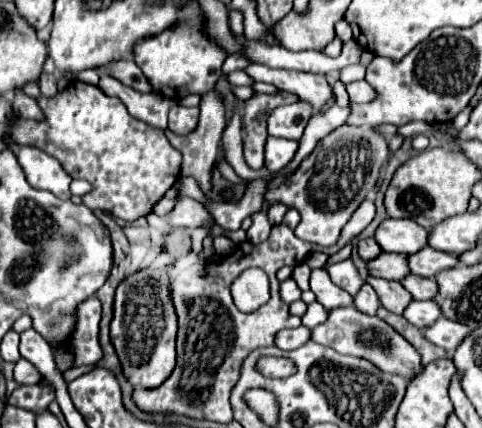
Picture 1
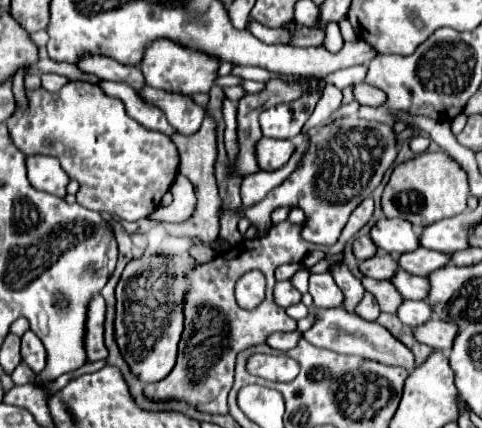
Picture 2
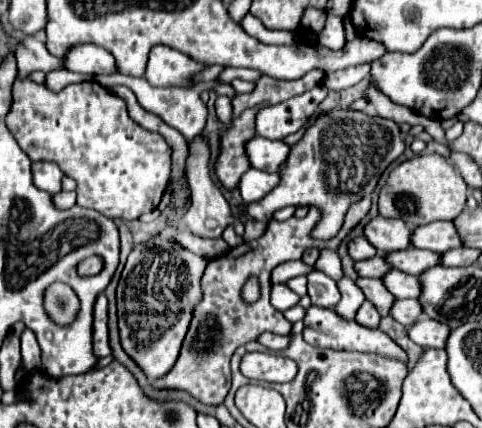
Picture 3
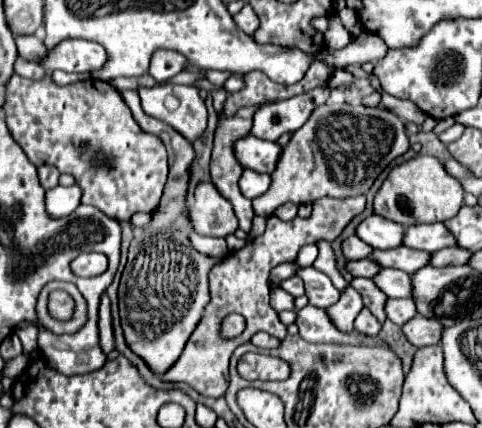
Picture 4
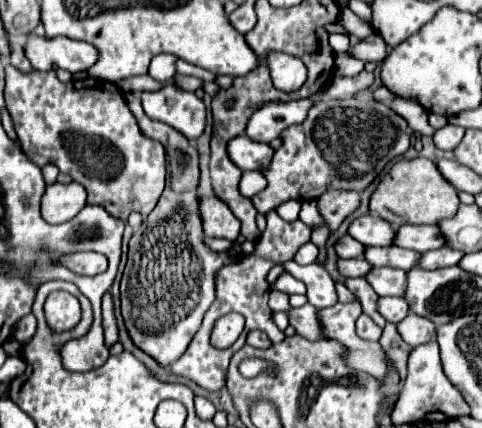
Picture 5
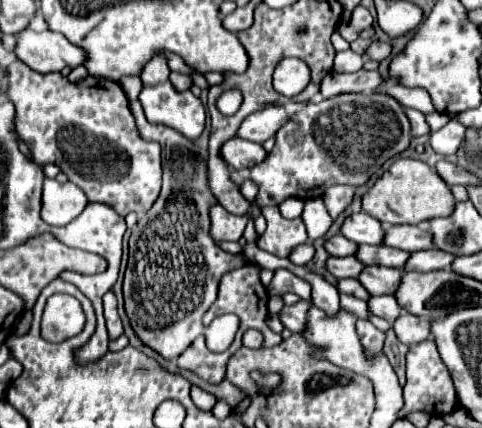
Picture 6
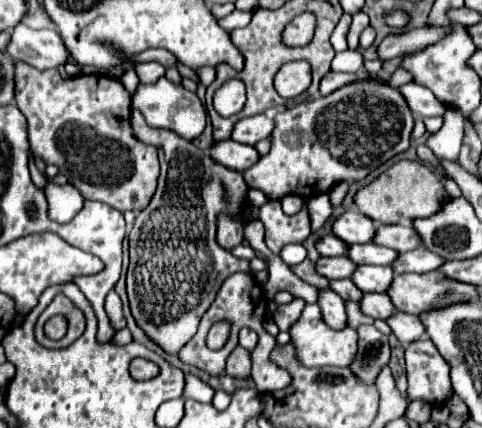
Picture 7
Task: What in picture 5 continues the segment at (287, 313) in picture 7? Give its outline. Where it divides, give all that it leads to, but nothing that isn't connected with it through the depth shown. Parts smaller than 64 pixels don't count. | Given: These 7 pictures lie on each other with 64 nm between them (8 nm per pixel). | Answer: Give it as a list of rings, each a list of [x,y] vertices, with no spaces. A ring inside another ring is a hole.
[[[312,304],[292,308],[288,314],[290,314],[290,324],[306,340],[322,340],[324,338],[324,330],[318,320],[318,310]]]

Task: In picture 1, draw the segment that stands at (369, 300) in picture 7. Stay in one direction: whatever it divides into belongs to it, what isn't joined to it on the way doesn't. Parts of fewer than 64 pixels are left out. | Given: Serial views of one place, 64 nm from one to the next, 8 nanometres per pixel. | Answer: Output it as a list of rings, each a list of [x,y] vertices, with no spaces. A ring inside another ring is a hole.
[[[428,300],[428,302],[412,302],[406,310],[404,310],[404,318],[408,322],[412,322],[416,328],[424,330],[428,328],[430,324],[434,324],[438,318],[442,316],[442,310],[440,306],[434,302],[434,300]]]

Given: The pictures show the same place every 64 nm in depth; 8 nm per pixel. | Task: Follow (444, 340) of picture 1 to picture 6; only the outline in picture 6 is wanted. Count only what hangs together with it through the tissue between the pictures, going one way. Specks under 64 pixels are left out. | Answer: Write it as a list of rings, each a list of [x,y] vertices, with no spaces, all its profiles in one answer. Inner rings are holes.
[[[402,312],[400,318],[394,322],[394,332],[402,344],[414,346],[430,338],[430,320]]]

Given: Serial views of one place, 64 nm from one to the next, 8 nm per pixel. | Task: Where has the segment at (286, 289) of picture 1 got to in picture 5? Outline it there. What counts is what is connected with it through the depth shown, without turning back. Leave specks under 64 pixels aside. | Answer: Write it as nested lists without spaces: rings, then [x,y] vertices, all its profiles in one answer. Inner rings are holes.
[[[272,290],[270,292],[270,308],[272,312],[280,312],[280,310],[290,310],[290,302],[288,302],[288,294],[284,292],[278,292],[278,290]]]

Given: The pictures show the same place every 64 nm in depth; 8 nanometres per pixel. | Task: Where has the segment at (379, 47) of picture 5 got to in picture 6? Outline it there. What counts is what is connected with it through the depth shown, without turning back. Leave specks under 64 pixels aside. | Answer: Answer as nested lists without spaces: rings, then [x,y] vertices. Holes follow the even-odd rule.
[[[372,40],[370,46],[366,48],[366,56],[368,56],[370,60],[382,62],[384,58],[390,56],[390,44],[388,44],[388,42],[380,42],[380,40]]]

